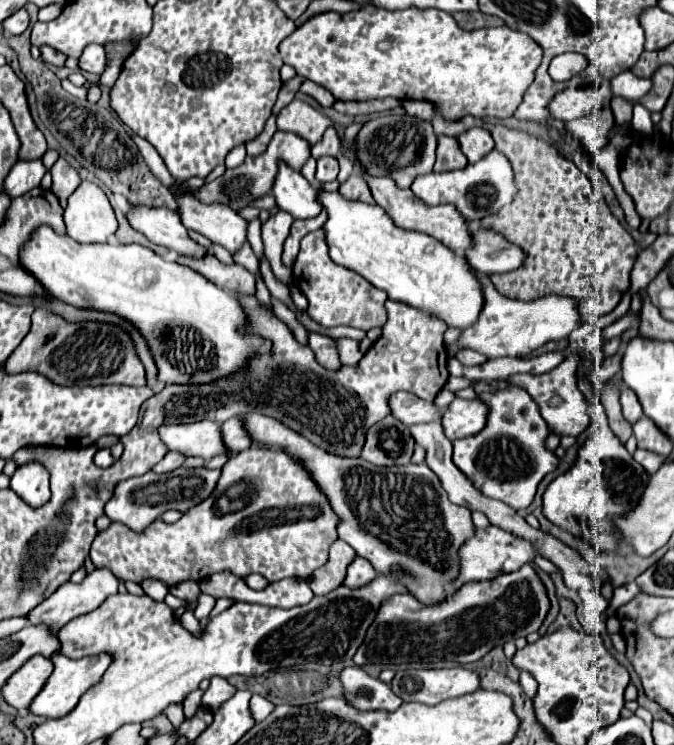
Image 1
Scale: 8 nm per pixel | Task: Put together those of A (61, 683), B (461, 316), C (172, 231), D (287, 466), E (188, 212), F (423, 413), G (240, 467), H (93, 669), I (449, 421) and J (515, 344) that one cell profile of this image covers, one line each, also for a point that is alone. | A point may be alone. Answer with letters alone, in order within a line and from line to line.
A H
B
C
D G
E
F
I
J

